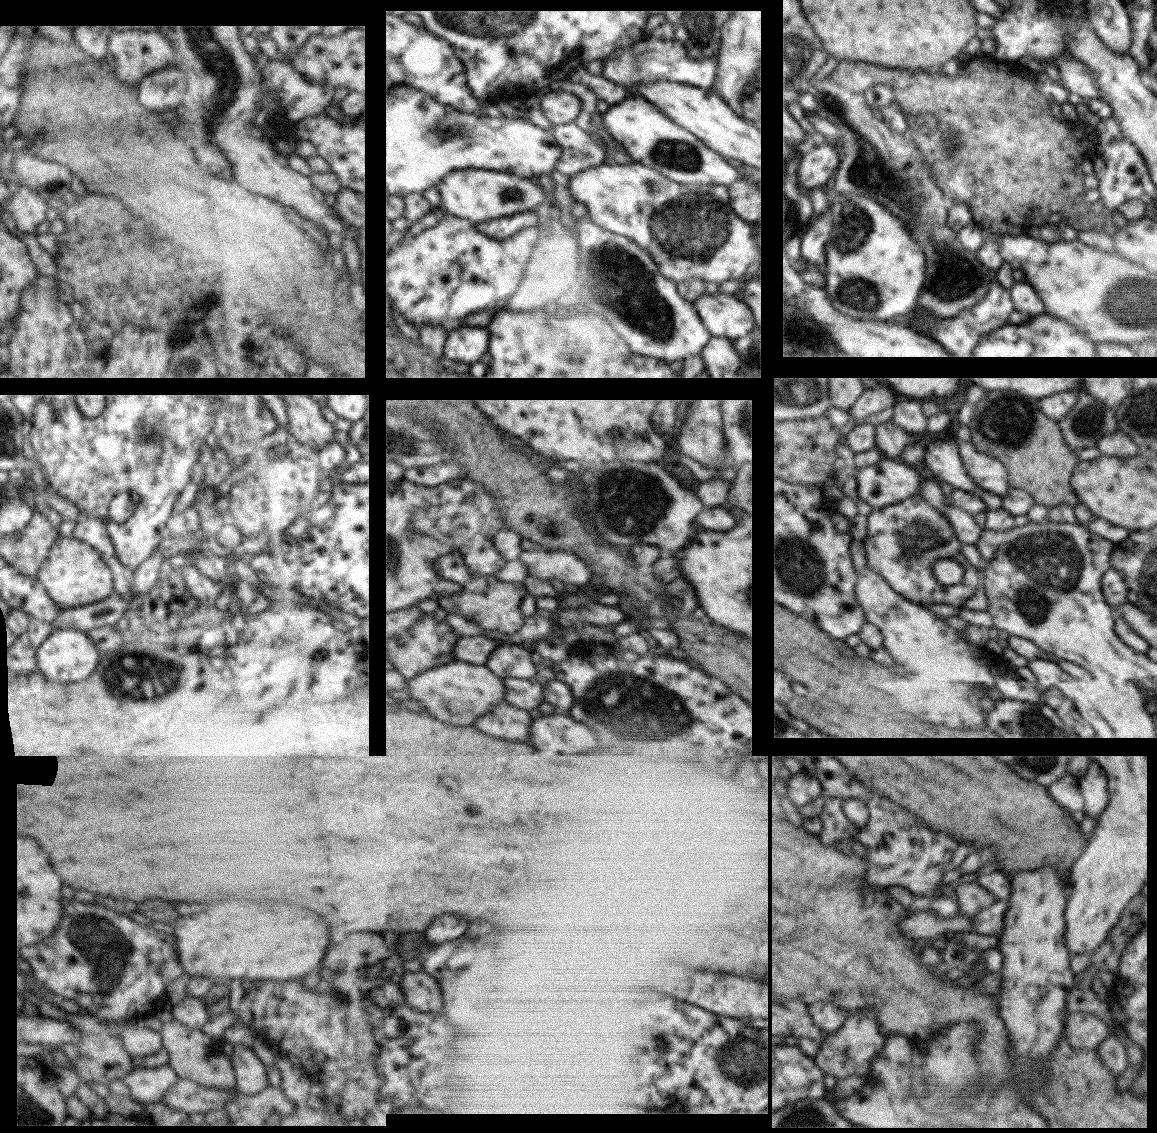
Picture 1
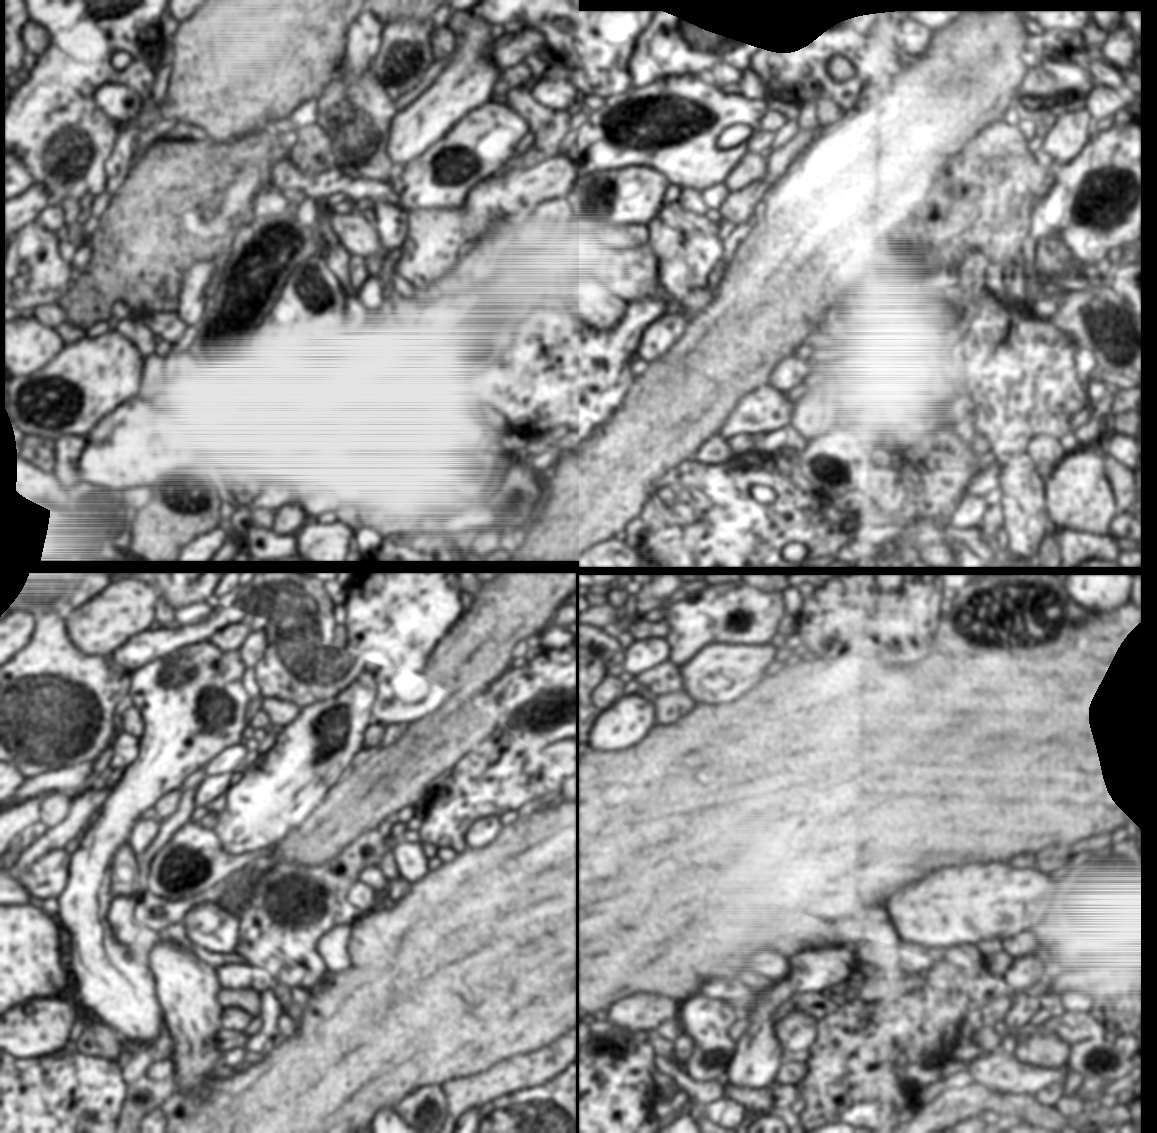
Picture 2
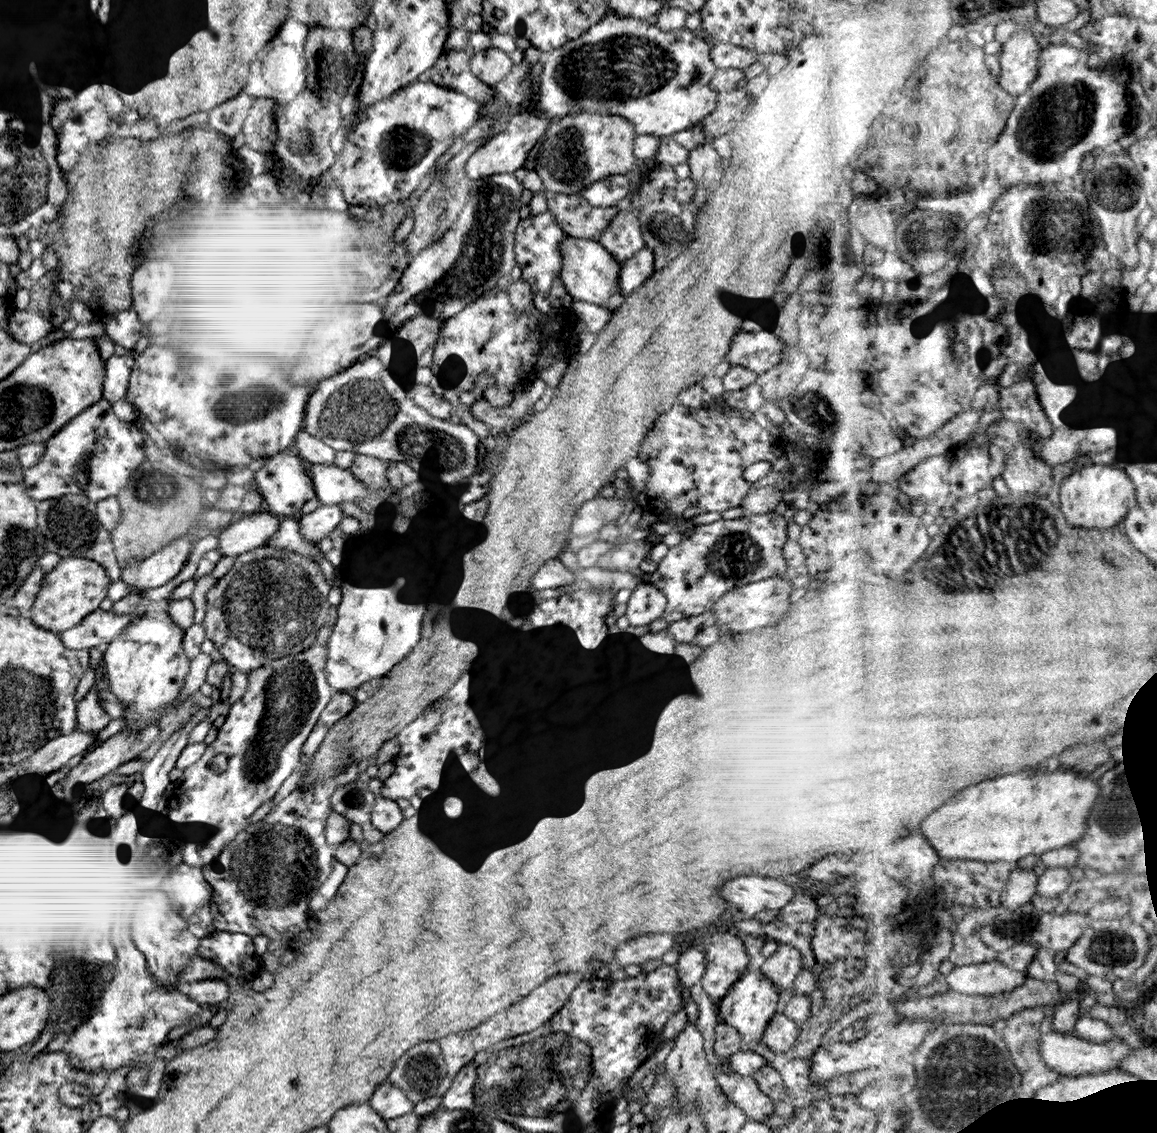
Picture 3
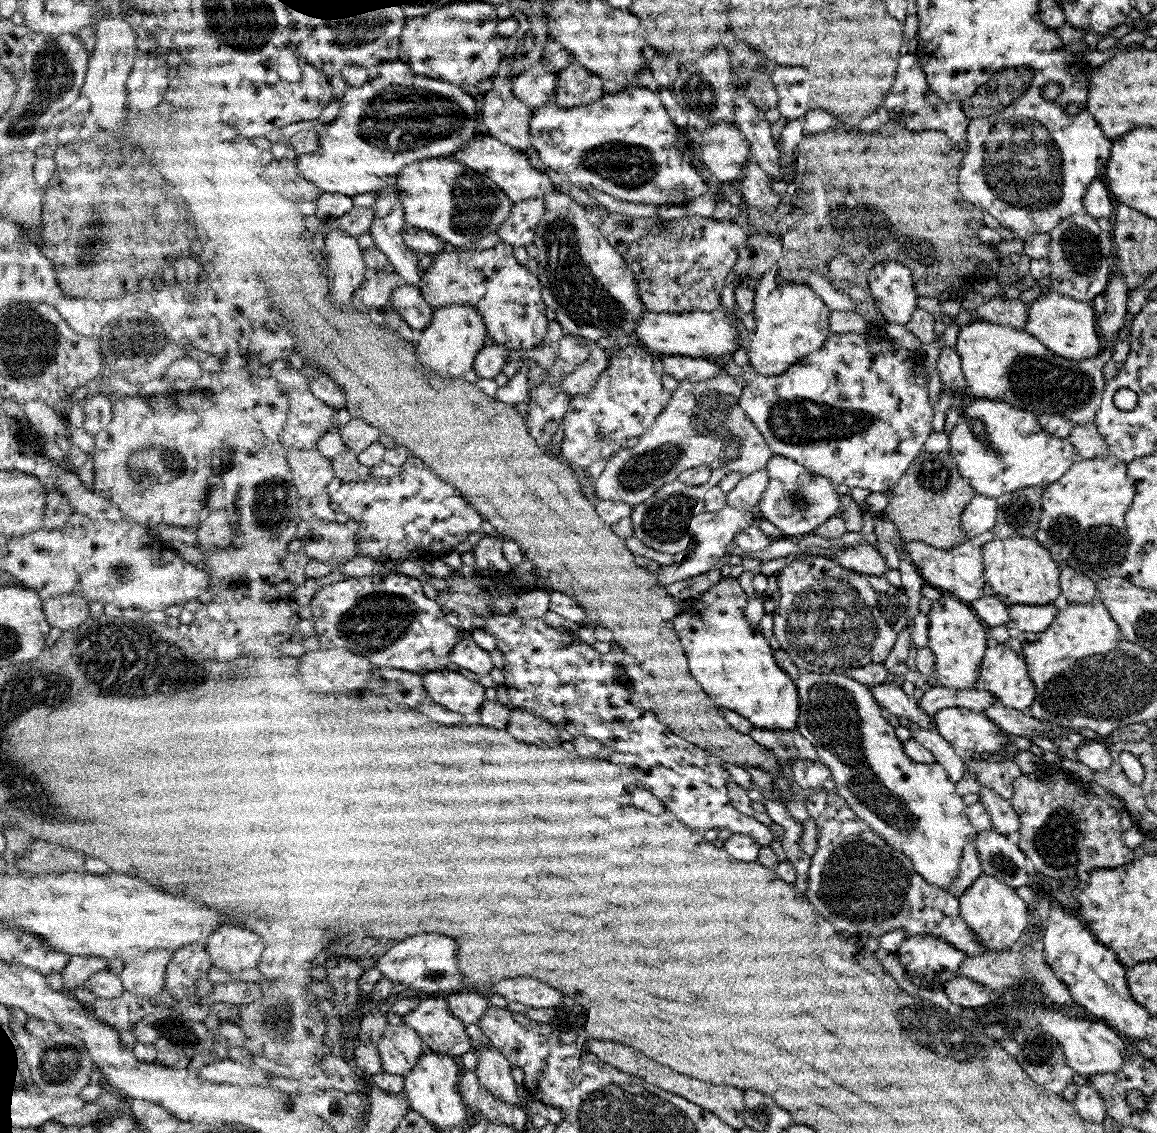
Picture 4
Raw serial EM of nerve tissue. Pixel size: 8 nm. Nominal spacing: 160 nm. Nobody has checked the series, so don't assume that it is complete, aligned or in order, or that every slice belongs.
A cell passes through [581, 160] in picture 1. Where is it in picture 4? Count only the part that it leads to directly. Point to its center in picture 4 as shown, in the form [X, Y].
[576, 86]

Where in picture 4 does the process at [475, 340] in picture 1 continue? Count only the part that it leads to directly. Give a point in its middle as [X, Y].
[407, 299]

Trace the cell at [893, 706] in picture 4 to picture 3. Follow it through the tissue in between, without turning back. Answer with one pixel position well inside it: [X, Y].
[135, 1014]

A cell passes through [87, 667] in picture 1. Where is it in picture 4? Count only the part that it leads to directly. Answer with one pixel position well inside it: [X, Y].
[6, 624]

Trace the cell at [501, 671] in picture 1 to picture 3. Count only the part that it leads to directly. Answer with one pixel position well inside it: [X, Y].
[646, 603]

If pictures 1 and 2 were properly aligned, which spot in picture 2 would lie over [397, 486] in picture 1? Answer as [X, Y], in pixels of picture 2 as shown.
[735, 457]

